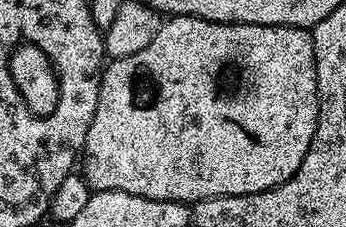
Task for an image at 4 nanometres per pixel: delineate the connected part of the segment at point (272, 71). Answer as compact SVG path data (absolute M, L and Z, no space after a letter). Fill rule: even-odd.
M172 16L161 21L158 36L138 52L138 56L113 58L105 65L100 76L100 95L94 120L86 132L82 151L82 177L93 191L117 190L130 192L150 200L166 200L191 204L203 198L261 194L281 186L302 164L314 140L316 125L320 122L320 97L316 83L316 61L312 35L299 26L259 26L241 22L211 22L194 16Z

